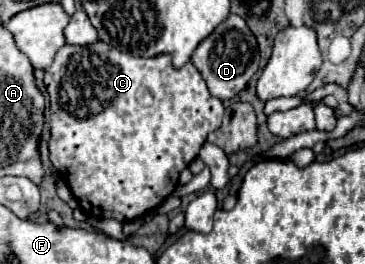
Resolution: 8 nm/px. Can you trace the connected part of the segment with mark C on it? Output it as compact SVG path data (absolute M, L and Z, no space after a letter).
M98 41L98 43L92 43L92 45L64 45L56 57L54 57L54 63L46 69L46 75L44 75L44 85L46 85L46 91L50 95L50 113L52 113L52 123L50 123L50 141L48 141L48 149L50 149L50 159L54 163L54 167L58 169L60 177L66 181L66 185L70 187L70 191L74 193L78 205L82 207L84 215L90 217L90 219L116 219L120 223L126 223L126 221L132 221L132 219L138 219L138 217L144 217L148 215L150 211L156 211L162 201L176 189L178 185L178 177L180 177L180 171L186 169L198 155L200 147L204 145L206 141L206 135L210 131L216 131L220 125L222 125L222 117L224 117L224 105L220 99L214 99L206 87L206 81L202 79L200 71L188 61L184 67L174 67L172 65L172 57L170 53L162 53L158 57L134 57L130 53L124 53L124 51L118 51L114 49L112 45L104 43L104 41Z

